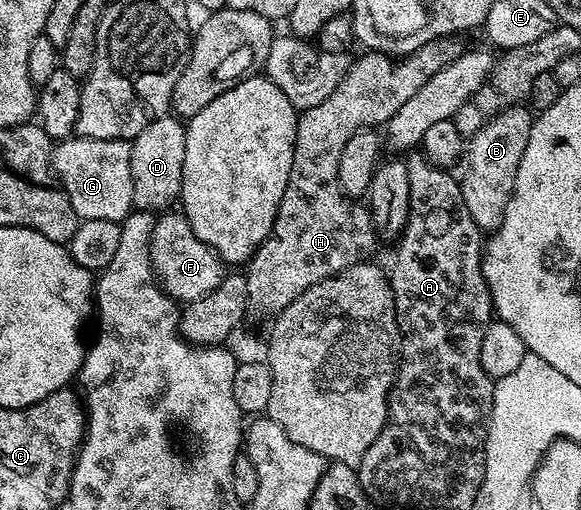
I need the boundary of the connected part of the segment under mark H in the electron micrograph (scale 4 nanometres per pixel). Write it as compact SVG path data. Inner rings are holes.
M445 35L441 40L423 42L417 52L409 51L403 58L365 51L361 60L353 59L349 63L346 78L338 82L326 102L318 102L318 106L299 113L294 162L272 235L258 246L246 265L248 306L253 313L275 318L310 286L371 257L368 255L376 248L377 236L371 211L345 196L338 182L342 146L346 146L346 141L358 130L387 125L391 116L398 114L404 103L414 98L438 70L466 51L466 44L458 39L455 35Z

